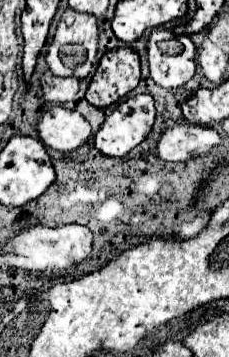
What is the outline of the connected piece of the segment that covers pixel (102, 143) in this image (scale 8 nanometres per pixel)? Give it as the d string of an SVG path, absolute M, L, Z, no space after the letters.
M149 94L121 102L93 136L93 146L103 156L125 156L145 140L155 122L155 106Z

